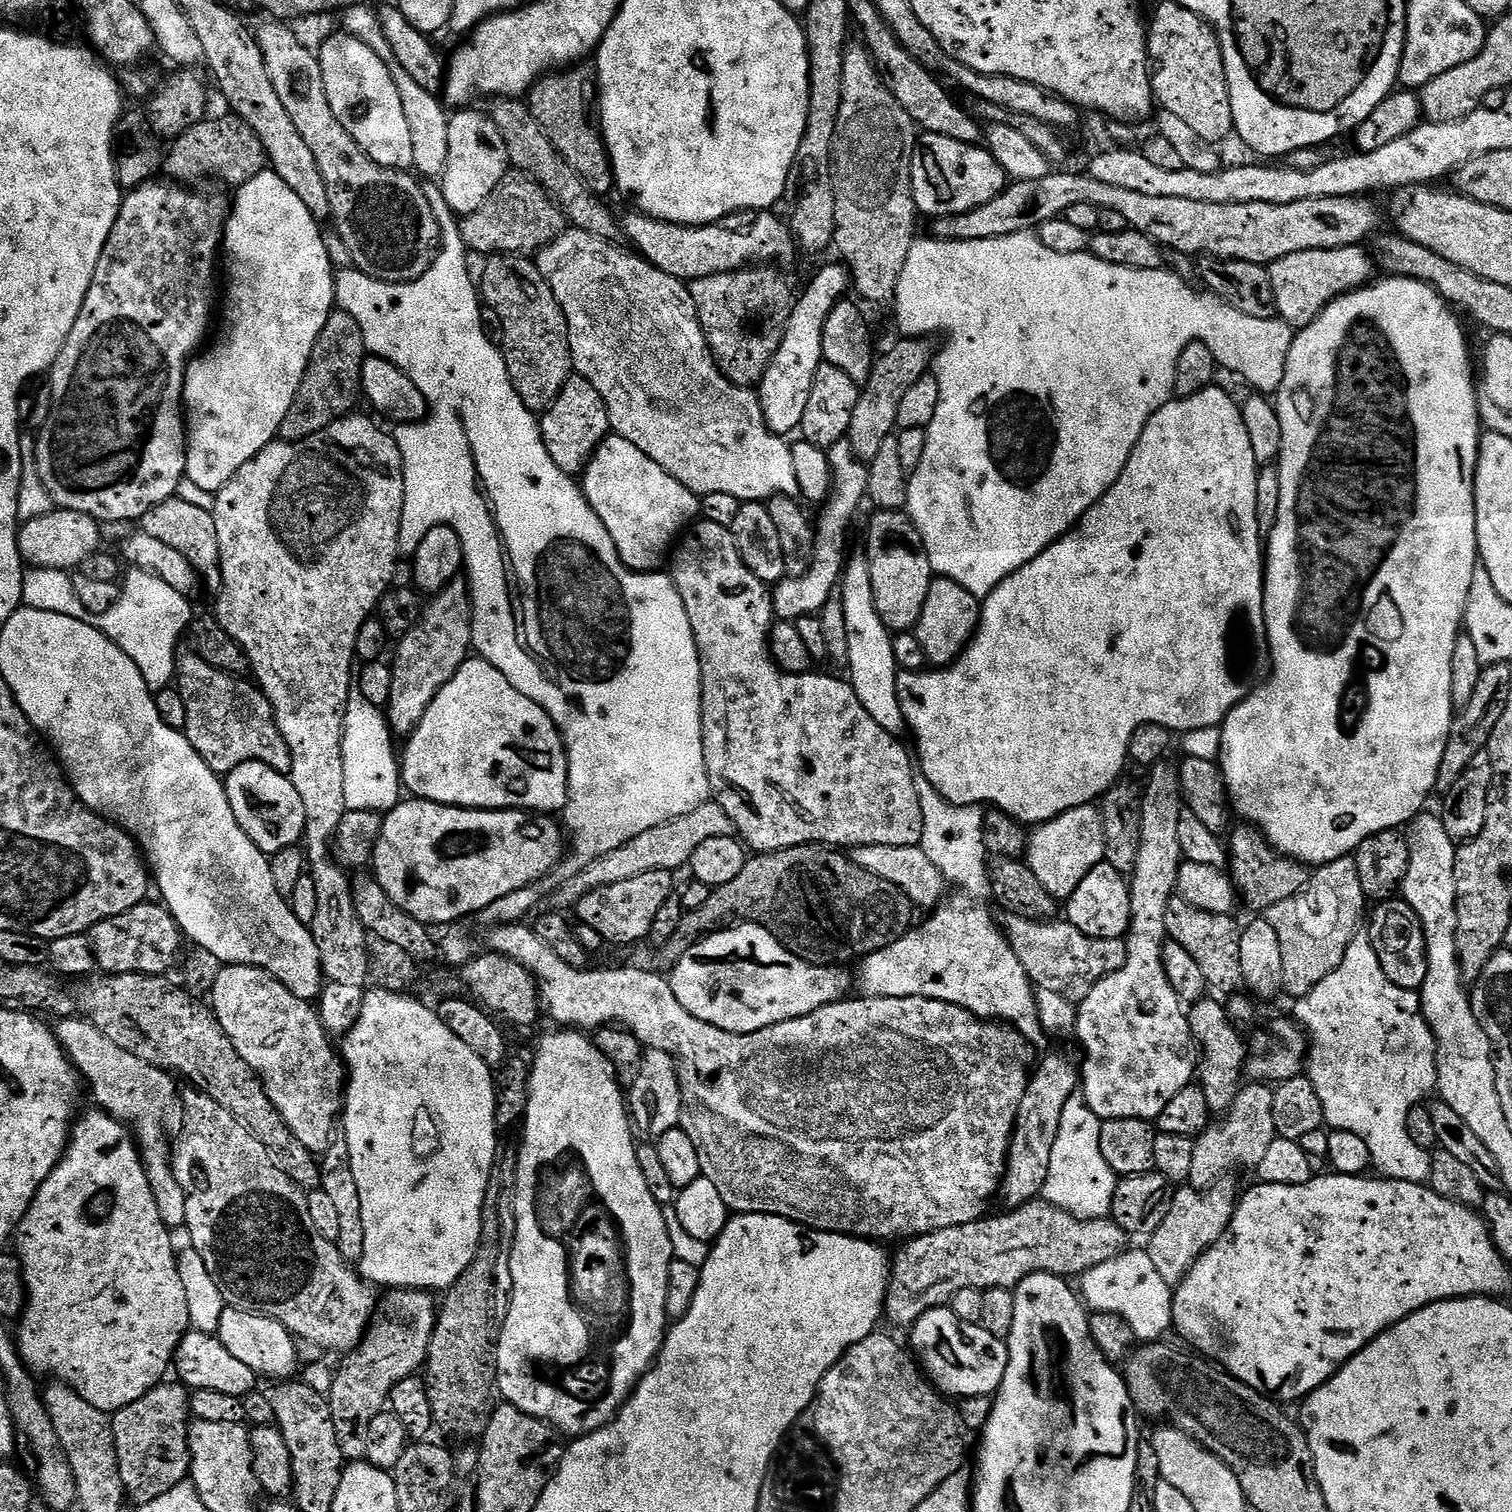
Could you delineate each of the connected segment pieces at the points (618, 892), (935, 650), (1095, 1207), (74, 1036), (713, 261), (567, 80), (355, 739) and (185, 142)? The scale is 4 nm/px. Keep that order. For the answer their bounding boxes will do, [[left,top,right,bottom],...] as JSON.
[[574,870,674,945],[914,576,981,668],[1043,1095,1118,1220],[54,1018,186,1230],[622,210,798,282],[526,66,616,197],[343,664,402,814],[163,115,268,188]]

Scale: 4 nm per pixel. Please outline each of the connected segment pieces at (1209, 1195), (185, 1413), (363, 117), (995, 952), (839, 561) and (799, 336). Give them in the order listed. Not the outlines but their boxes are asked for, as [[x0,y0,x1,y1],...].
[[1146,1178,1238,1286],[112,1382,190,1506],[318,30,414,169],[858,774,1046,1042],[772,439,869,622],[758,263,850,437]]

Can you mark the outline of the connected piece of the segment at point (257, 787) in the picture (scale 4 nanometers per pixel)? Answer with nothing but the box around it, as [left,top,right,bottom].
[224,762,308,854]

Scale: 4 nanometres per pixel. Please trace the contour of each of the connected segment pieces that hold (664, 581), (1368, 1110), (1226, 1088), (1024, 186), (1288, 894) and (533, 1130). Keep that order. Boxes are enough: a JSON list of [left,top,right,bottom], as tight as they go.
[[335,178,710,882],[1294,934,1436,1184],[1187,998,1247,1114],[931,170,1381,266],[1226,822,1310,914],[494,1031,674,1438]]

